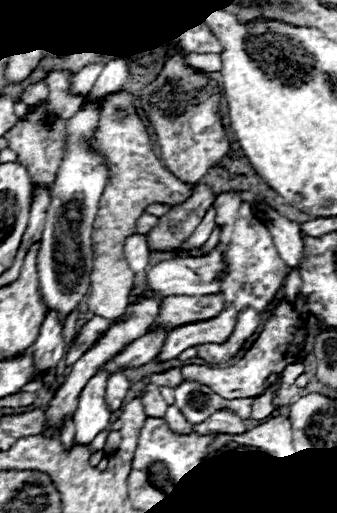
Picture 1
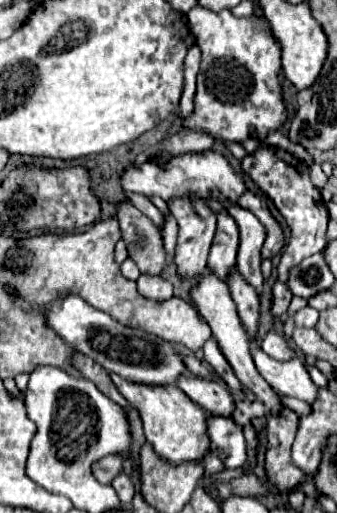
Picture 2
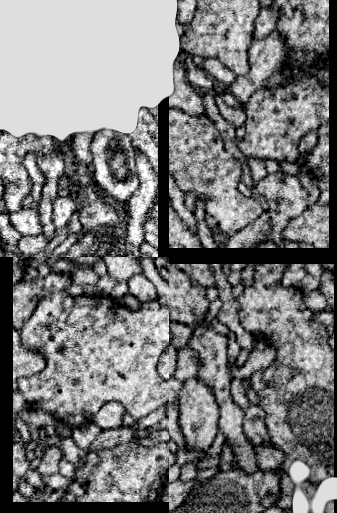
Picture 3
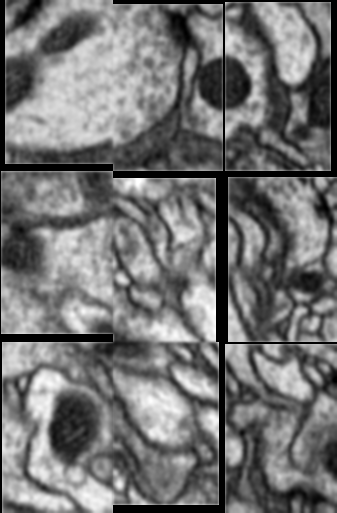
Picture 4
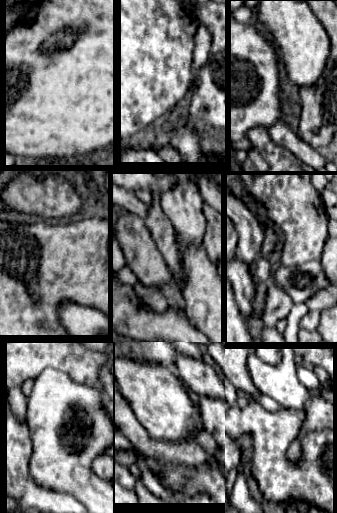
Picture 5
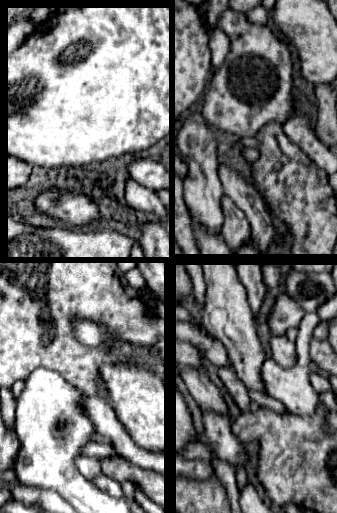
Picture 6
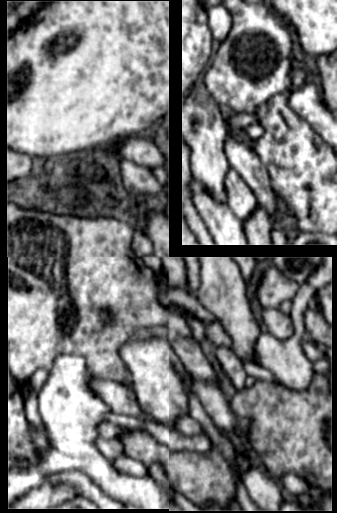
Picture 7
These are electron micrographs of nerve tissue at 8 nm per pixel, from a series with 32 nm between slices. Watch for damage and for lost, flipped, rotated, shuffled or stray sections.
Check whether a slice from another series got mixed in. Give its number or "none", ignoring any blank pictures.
3

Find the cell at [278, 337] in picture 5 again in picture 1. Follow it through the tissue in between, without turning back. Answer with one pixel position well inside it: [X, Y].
[118, 387]

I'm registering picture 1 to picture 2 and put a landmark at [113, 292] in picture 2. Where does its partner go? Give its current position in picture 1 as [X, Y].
[117, 215]

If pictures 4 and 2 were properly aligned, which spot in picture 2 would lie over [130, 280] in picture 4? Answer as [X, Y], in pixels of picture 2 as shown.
[139, 273]

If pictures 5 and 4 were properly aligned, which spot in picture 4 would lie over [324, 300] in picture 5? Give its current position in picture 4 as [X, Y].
[325, 302]

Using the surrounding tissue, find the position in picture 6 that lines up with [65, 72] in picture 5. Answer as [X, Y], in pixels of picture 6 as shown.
[84, 80]

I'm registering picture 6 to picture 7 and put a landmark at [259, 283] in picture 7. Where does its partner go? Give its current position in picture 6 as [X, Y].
[266, 309]

